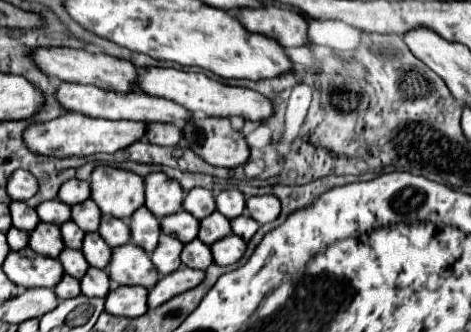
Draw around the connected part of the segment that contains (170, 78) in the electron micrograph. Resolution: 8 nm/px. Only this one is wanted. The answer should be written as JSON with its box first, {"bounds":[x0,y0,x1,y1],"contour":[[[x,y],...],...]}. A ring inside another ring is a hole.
{"bounds":[137,67,273,121],"contour":[[[149,67],[139,71],[137,87],[153,97],[163,97],[187,107],[191,113],[205,113],[207,117],[243,117],[245,121],[265,121],[273,115],[273,103],[257,91],[233,87],[223,81],[211,79],[205,73],[177,71],[165,67]]]}

